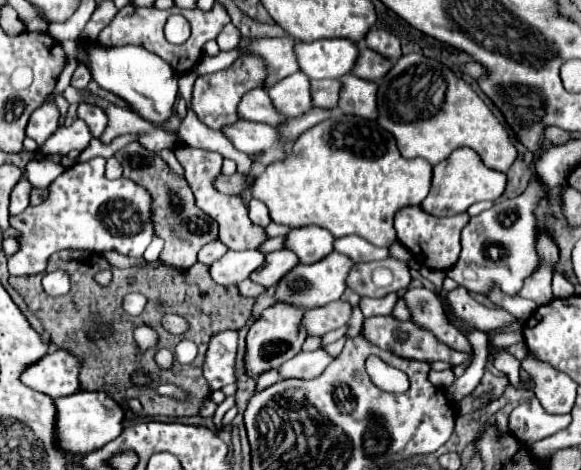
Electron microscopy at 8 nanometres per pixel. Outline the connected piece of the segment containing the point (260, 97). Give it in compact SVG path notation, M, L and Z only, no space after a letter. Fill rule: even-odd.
M266 89L250 91L250 95L246 95L246 99L242 99L242 103L238 105L238 115L242 115L242 119L262 121L262 123L268 123L274 127L286 125L290 121L288 117L284 117L282 113L276 111Z

